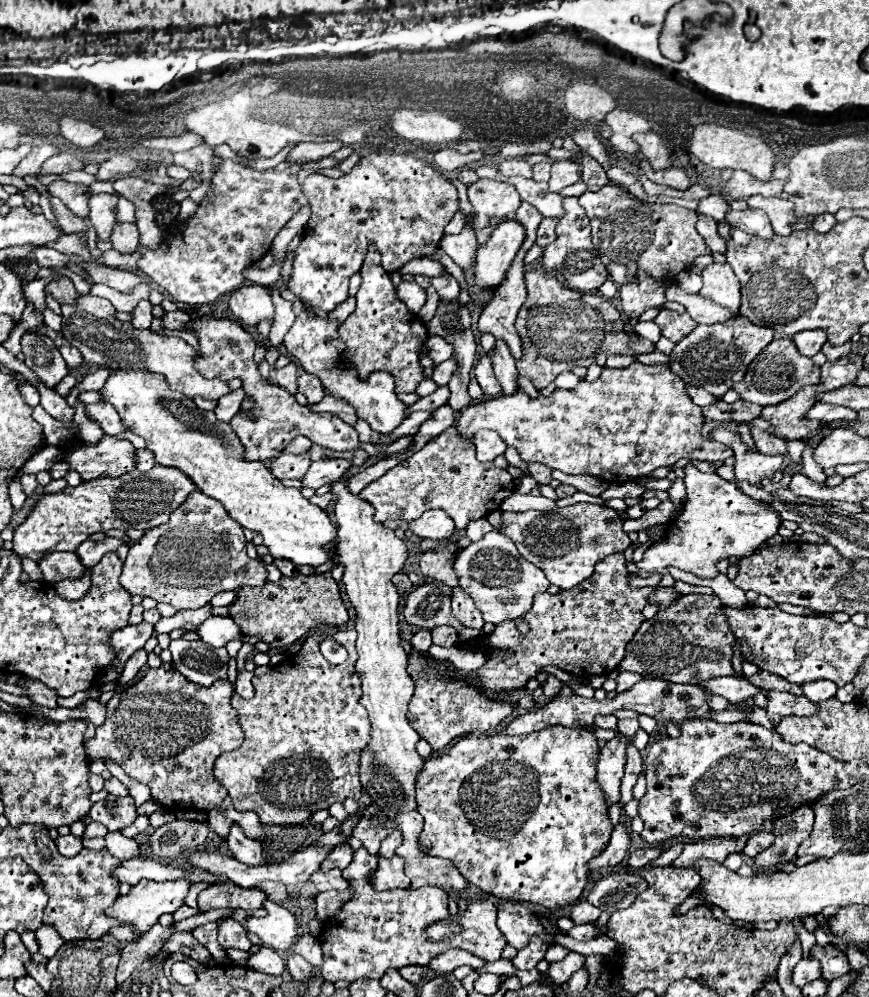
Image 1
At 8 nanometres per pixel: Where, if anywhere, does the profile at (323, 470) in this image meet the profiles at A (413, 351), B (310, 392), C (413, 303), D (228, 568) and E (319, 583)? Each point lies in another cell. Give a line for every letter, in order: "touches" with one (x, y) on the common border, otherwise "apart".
A: apart
B: apart
C: apart
D: apart
E: apart

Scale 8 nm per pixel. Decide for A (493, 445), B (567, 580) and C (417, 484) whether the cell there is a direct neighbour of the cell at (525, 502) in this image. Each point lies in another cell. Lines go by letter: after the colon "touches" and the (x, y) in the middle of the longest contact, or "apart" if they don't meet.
A: apart
B: touches (529, 509)
C: touches (506, 499)

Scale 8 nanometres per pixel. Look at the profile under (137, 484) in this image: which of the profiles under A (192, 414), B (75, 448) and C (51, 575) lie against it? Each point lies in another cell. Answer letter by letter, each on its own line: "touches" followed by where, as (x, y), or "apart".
A: touches (181, 471)
B: touches (109, 476)
C: touches (56, 551)

